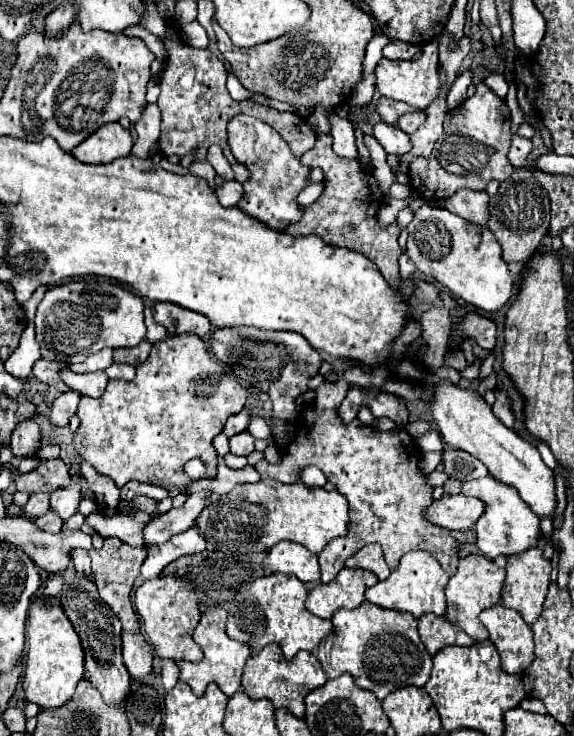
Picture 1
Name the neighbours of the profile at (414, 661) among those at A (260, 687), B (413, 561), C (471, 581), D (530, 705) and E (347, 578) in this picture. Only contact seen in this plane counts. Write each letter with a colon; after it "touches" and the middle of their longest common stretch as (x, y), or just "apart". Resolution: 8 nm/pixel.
A: touches (321, 665)
B: touches (391, 609)
C: apart
D: apart
E: touches (347, 609)

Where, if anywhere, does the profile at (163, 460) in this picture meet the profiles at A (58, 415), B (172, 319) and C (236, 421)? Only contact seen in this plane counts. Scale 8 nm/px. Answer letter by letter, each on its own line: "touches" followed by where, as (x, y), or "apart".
A: touches (78, 404)
B: touches (186, 333)
C: touches (230, 416)

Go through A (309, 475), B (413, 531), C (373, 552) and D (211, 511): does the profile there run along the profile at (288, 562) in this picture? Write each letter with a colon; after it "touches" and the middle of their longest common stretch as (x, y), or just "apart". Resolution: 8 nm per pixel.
A: apart
B: touches (319, 567)
C: apart
D: touches (295, 543)

